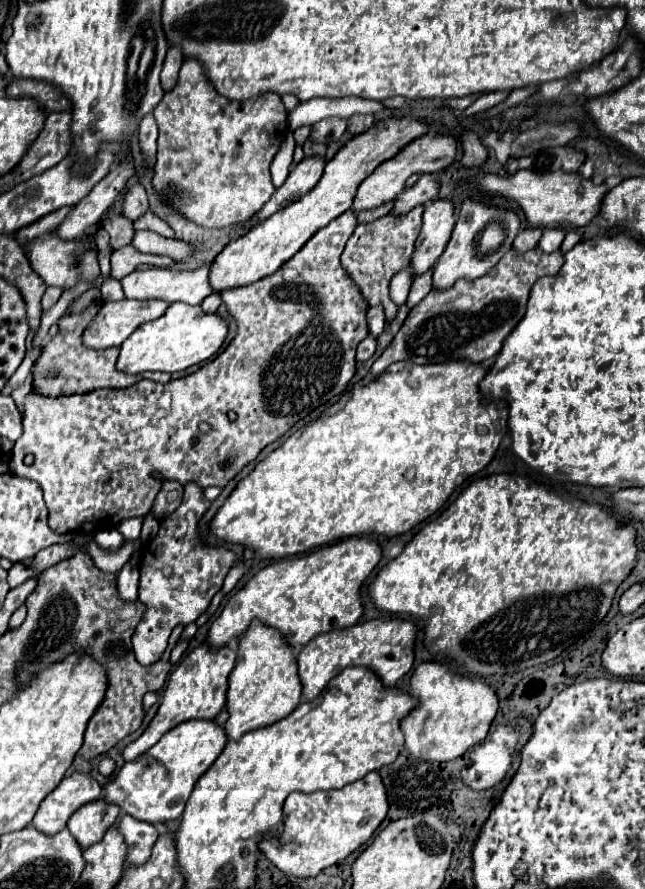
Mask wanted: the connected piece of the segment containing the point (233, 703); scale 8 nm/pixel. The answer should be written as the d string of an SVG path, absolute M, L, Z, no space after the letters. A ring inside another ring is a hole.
M253 620L239 640L237 664L229 676L229 690L227 690L229 720L225 724L227 738L239 740L243 734L251 730L269 726L289 716L299 702L301 702L301 680L297 676L297 660L293 656L291 646L287 644L285 636L279 630L265 626L259 620Z

